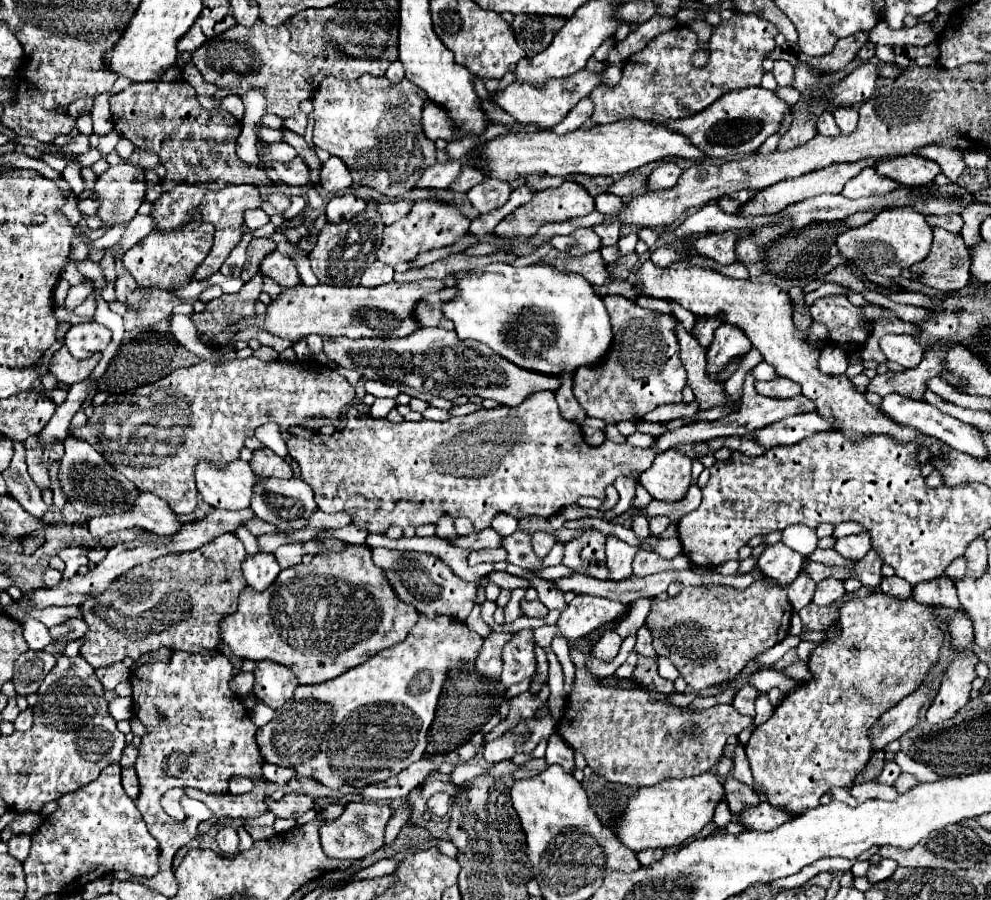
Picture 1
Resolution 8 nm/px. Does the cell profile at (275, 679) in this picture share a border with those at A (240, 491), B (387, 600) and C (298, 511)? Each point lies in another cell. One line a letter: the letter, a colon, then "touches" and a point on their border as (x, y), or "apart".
A: apart
B: touches (283, 666)
C: apart

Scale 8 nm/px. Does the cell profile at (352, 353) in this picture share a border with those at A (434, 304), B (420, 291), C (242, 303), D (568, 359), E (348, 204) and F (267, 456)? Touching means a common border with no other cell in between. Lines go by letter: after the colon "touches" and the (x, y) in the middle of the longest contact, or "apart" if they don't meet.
A: touches (437, 326)
B: touches (370, 337)
C: apart
D: touches (502, 356)
E: apart
F: apart

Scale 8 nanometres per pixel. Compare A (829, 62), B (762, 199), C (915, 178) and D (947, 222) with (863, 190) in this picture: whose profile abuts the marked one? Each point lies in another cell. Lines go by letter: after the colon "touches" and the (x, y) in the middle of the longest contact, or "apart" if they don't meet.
A: apart
B: touches (855, 175)
C: touches (886, 176)
D: apart

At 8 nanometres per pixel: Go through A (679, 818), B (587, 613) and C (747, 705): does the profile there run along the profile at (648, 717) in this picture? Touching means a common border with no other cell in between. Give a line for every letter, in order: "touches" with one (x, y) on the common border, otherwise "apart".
A: touches (672, 776)
B: touches (601, 626)
C: touches (740, 712)

